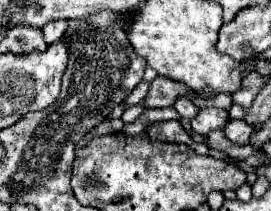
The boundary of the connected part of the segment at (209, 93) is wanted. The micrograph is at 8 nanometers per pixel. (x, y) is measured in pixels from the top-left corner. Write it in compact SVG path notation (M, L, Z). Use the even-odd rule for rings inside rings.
M158 77L158 81L152 81L150 85L150 93L146 95L146 107L172 107L176 103L176 99L180 97L202 97L202 99L210 99L214 95L218 95L212 89L202 89L202 91L192 91L188 85L180 83L180 81L172 81L168 77Z

